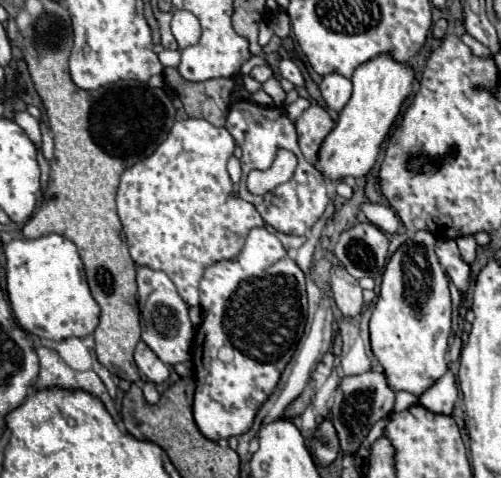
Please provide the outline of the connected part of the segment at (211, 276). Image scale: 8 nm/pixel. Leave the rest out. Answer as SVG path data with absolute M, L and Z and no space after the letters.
M253 228L237 260L223 260L209 266L201 278L203 322L199 328L201 364L195 368L197 390L193 398L193 417L201 434L213 442L245 434L257 410L275 390L281 372L289 364L307 318L307 292L301 268L287 256L279 238L267 228Z

